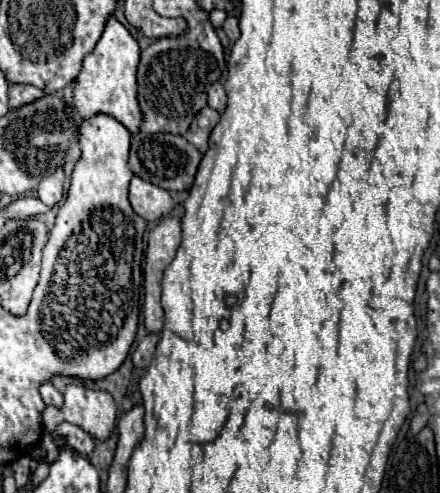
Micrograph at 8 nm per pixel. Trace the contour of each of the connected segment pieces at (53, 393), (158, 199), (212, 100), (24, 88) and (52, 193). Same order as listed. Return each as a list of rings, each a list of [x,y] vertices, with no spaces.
[[[43,383],[43,385],[41,385],[41,397],[43,397],[43,401],[45,401],[47,405],[51,405],[51,407],[57,407],[57,409],[63,407],[63,395],[61,395],[51,383]]]
[[[139,177],[131,179],[129,203],[133,211],[145,221],[159,221],[165,213],[173,209],[173,199],[161,187],[155,187]]]
[[[213,83],[207,91],[207,101],[209,101],[209,107],[223,113],[225,111],[225,105],[227,105],[227,95],[225,95],[225,89],[221,83]]]
[[[11,85],[9,87],[9,107],[21,107],[43,97],[43,91],[33,85]]]
[[[59,169],[55,175],[43,179],[37,187],[37,193],[39,193],[39,199],[47,205],[47,207],[53,207],[57,205],[61,199],[63,199],[63,193],[65,193],[65,187],[63,187],[63,171]]]

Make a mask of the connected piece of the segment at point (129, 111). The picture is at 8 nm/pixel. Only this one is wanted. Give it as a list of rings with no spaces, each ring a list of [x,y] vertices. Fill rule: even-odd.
[[[111,17],[99,43],[83,59],[83,69],[75,79],[73,105],[77,107],[79,117],[91,119],[99,113],[105,113],[123,123],[131,135],[137,135],[143,125],[143,113],[137,99],[137,65],[139,65],[137,41],[115,17]]]

